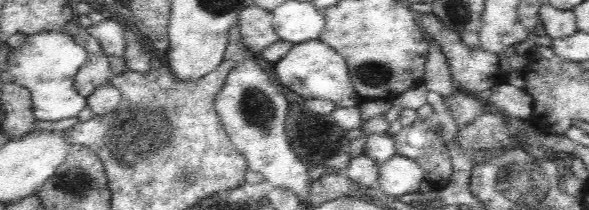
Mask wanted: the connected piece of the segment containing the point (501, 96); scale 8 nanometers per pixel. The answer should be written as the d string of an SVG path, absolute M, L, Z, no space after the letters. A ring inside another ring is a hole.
M507 82L493 85L490 89L490 102L503 115L528 120L533 112L533 99L523 88Z

